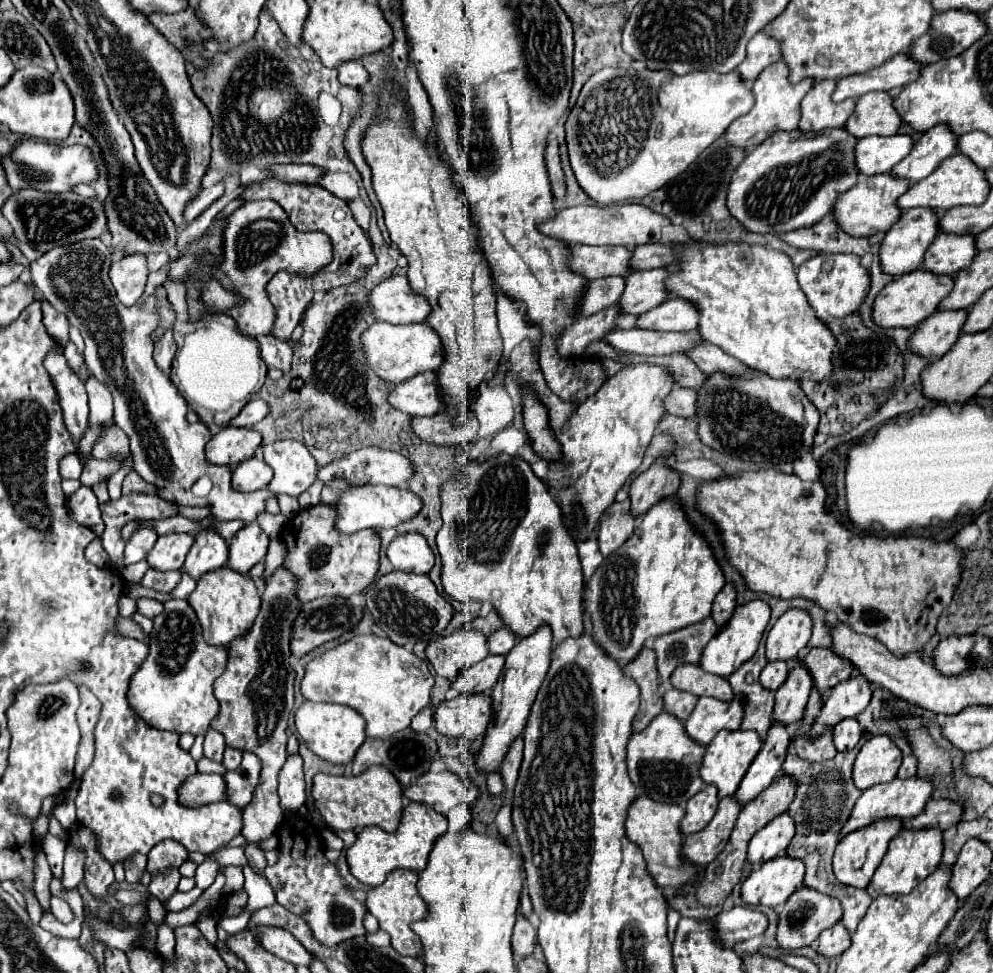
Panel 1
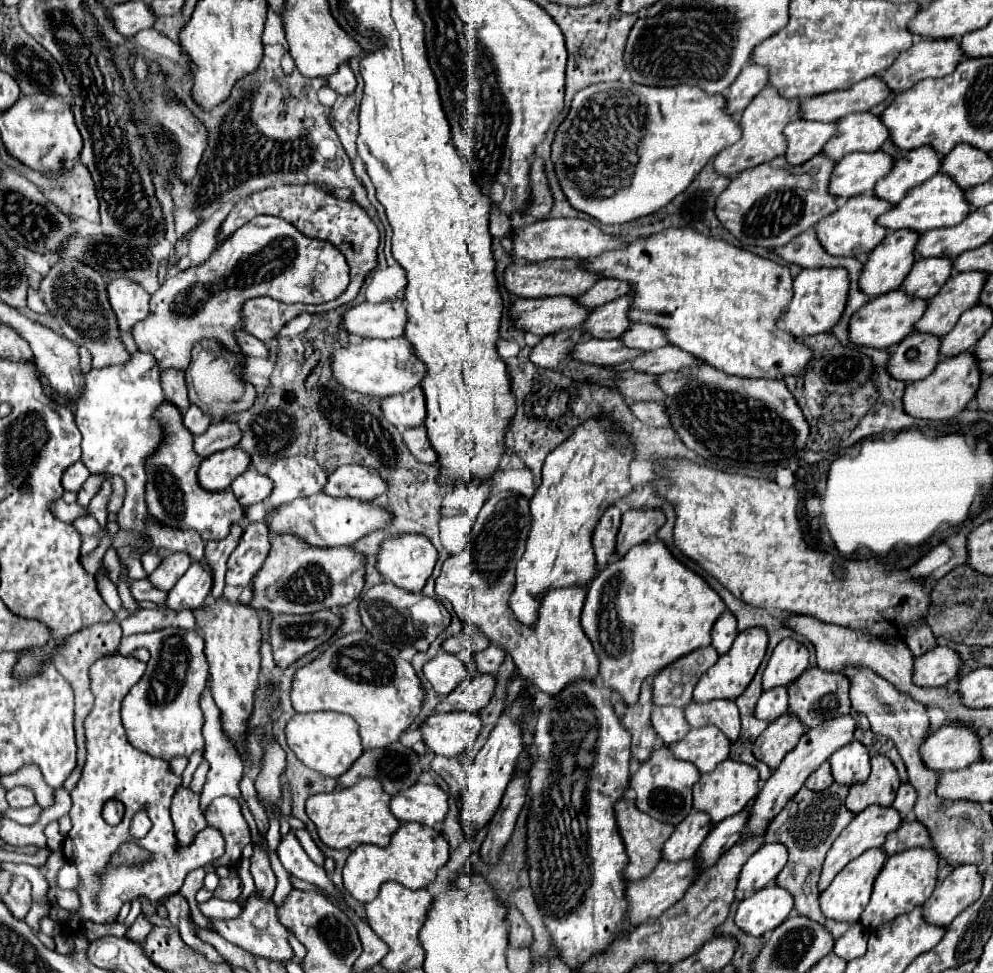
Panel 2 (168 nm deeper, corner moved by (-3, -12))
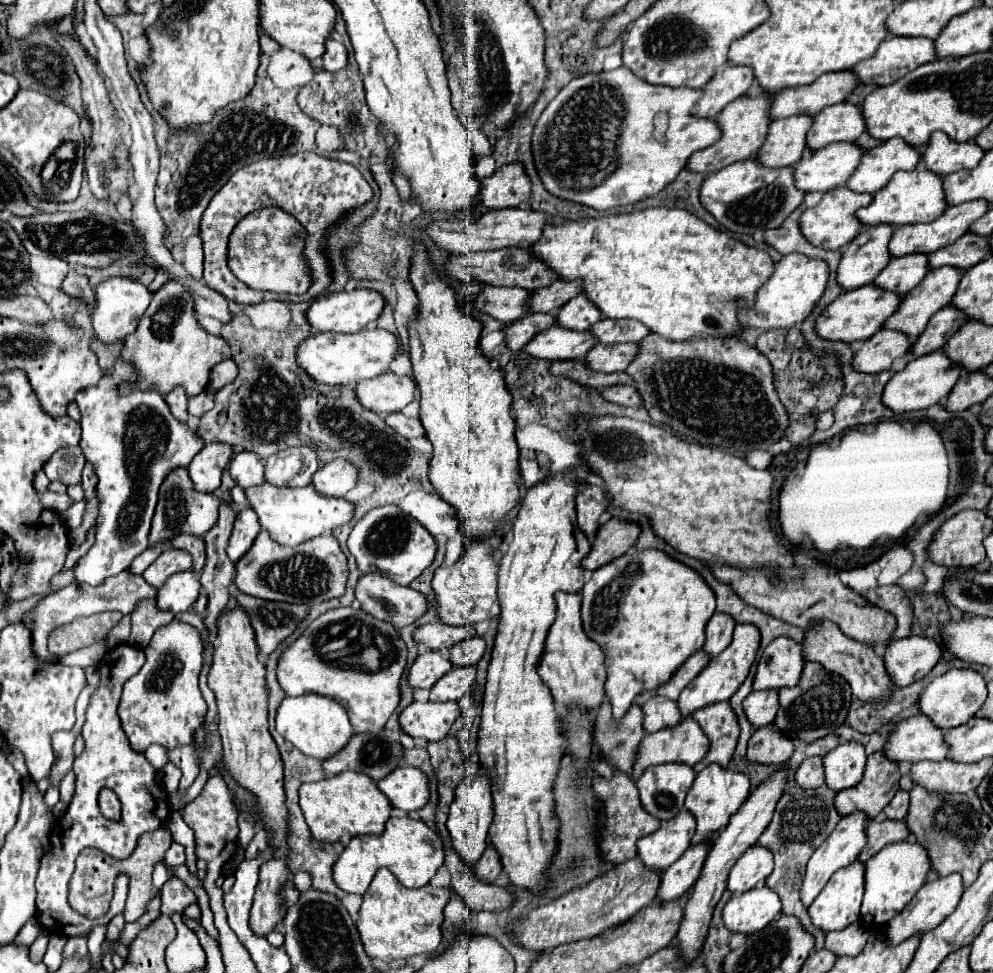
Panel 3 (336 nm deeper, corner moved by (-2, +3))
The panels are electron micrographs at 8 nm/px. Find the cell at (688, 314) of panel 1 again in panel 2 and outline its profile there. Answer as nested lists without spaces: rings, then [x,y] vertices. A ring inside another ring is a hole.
[[[631,325],[621,335],[621,341],[625,347],[639,351],[651,351],[667,345],[667,339],[663,339],[663,331],[659,331],[659,327],[647,327],[647,325]]]

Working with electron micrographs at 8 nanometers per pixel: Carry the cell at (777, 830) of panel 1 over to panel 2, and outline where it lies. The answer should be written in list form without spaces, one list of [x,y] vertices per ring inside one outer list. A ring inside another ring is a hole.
[[[781,843],[763,845],[743,865],[743,871],[737,881],[737,889],[749,895],[771,885],[779,875],[779,871],[785,867],[785,863],[787,863],[787,849]]]

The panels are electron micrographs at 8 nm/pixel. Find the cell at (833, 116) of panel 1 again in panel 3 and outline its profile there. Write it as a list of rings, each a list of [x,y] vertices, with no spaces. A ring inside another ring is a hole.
[[[808,114],[774,120],[756,158],[770,168],[796,164],[806,150],[806,132],[810,130],[812,120],[814,118]]]

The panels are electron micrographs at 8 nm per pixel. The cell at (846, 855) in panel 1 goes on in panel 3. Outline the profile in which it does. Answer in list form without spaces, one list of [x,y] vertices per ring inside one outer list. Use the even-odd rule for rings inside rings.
[[[856,860],[828,880],[826,888],[808,908],[814,926],[830,932],[842,930],[858,920],[864,896],[864,872],[864,864]]]

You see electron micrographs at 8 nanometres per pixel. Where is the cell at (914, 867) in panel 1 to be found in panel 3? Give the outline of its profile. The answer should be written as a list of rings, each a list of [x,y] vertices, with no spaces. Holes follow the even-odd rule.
[[[896,842],[884,846],[878,854],[874,854],[866,862],[866,892],[862,900],[862,922],[870,928],[880,928],[888,924],[894,916],[898,916],[904,906],[914,898],[914,894],[926,882],[926,874],[930,870],[930,856],[918,844],[910,842]]]

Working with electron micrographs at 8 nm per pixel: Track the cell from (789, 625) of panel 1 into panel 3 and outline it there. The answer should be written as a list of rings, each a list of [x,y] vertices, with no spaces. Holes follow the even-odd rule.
[[[780,636],[766,646],[760,662],[758,672],[754,678],[754,690],[780,690],[784,686],[798,684],[804,668],[802,646],[796,640]]]

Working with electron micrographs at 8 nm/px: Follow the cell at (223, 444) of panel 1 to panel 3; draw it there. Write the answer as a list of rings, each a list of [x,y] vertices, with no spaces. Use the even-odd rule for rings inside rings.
[[[222,442],[206,444],[202,448],[202,452],[198,452],[188,466],[194,488],[200,492],[218,490],[222,472],[228,466],[232,454],[234,454],[234,450],[230,444],[222,444]]]

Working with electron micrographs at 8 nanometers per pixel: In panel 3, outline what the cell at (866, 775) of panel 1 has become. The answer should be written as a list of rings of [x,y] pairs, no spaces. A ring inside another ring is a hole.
[[[872,752],[868,756],[868,764],[864,770],[864,778],[854,788],[848,788],[846,792],[838,792],[836,796],[836,810],[846,816],[856,810],[866,812],[870,818],[874,818],[896,794],[900,774],[894,774],[898,770],[898,764],[892,760],[886,760],[886,754]]]

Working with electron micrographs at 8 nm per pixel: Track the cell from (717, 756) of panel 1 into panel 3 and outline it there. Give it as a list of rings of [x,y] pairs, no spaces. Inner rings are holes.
[[[708,764],[704,770],[700,770],[686,796],[686,810],[694,814],[698,824],[692,842],[710,840],[722,828],[726,828],[728,818],[742,806],[748,792],[750,792],[750,778],[744,772],[734,772],[730,768],[722,768],[720,764]]]

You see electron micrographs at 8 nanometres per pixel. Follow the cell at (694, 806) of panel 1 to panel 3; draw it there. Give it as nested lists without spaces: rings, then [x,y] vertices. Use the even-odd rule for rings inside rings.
[[[682,810],[678,812],[678,816],[670,818],[656,832],[644,836],[638,842],[638,856],[648,868],[662,872],[684,854],[684,850],[690,846],[692,836],[694,836],[694,816]]]

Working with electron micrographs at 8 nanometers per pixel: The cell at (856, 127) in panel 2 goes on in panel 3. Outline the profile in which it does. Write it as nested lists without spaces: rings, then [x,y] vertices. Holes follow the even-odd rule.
[[[840,102],[814,116],[814,124],[808,130],[806,142],[812,150],[818,150],[832,142],[854,142],[864,130],[866,120],[862,120],[860,106]]]

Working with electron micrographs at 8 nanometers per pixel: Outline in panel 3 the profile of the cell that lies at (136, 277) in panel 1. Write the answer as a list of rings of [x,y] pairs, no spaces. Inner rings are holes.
[[[116,276],[116,278],[108,278],[108,280],[100,282],[96,286],[96,296],[98,296],[98,308],[92,314],[92,324],[94,324],[96,336],[102,342],[114,342],[114,340],[128,336],[130,332],[134,332],[140,316],[146,312],[146,308],[150,304],[148,288],[144,284],[140,284],[138,280],[126,278],[126,276]]]

